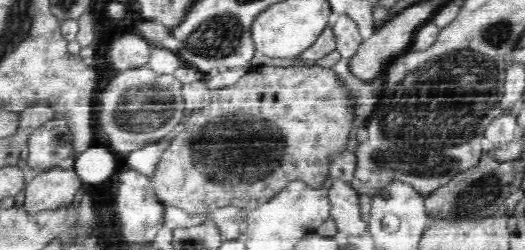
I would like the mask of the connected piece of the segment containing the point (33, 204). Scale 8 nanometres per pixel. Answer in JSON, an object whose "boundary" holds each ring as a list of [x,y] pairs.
{"boundary":[[[53,167],[25,186],[25,211],[39,212],[71,204],[83,182],[74,168]]]}

